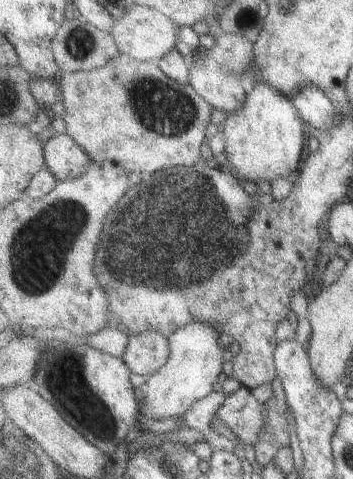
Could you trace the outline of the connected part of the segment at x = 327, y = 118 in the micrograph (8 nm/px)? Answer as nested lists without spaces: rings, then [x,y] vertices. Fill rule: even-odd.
[[[303,87],[297,95],[292,96],[297,111],[309,125],[319,129],[333,129],[337,126],[337,109],[327,93],[319,87]]]

